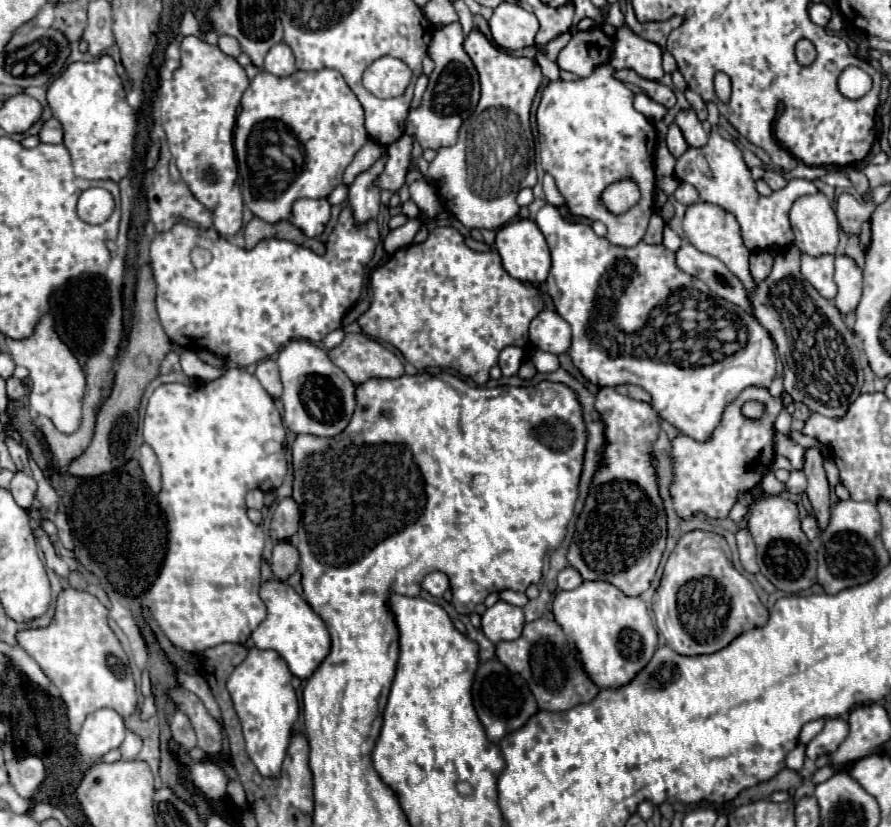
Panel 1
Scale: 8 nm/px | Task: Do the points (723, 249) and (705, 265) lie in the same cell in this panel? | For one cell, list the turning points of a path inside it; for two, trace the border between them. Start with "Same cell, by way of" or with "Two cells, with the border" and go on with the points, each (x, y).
Two cells, with the border (684, 240), (689, 241), (699, 252), (714, 256), (723, 262), (739, 278), (743, 286), (748, 290), (748, 293), (751, 294)

